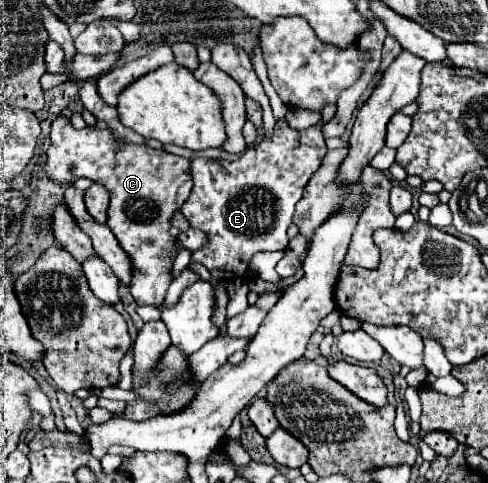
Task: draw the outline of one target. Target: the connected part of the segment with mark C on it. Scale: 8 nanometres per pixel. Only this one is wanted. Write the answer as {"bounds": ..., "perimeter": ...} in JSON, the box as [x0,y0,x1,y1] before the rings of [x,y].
{"bounds":[44,115,192,305],"perimeter":[[[60,115],[52,121],[44,171],[58,185],[86,177],[108,189],[108,227],[132,261],[130,293],[138,305],[160,305],[172,281],[172,263],[176,259],[170,247],[176,241],[170,235],[170,219],[192,191],[190,159],[170,155],[162,149],[150,149],[148,145],[120,141],[108,129],[84,127],[78,131],[68,117]]]}

